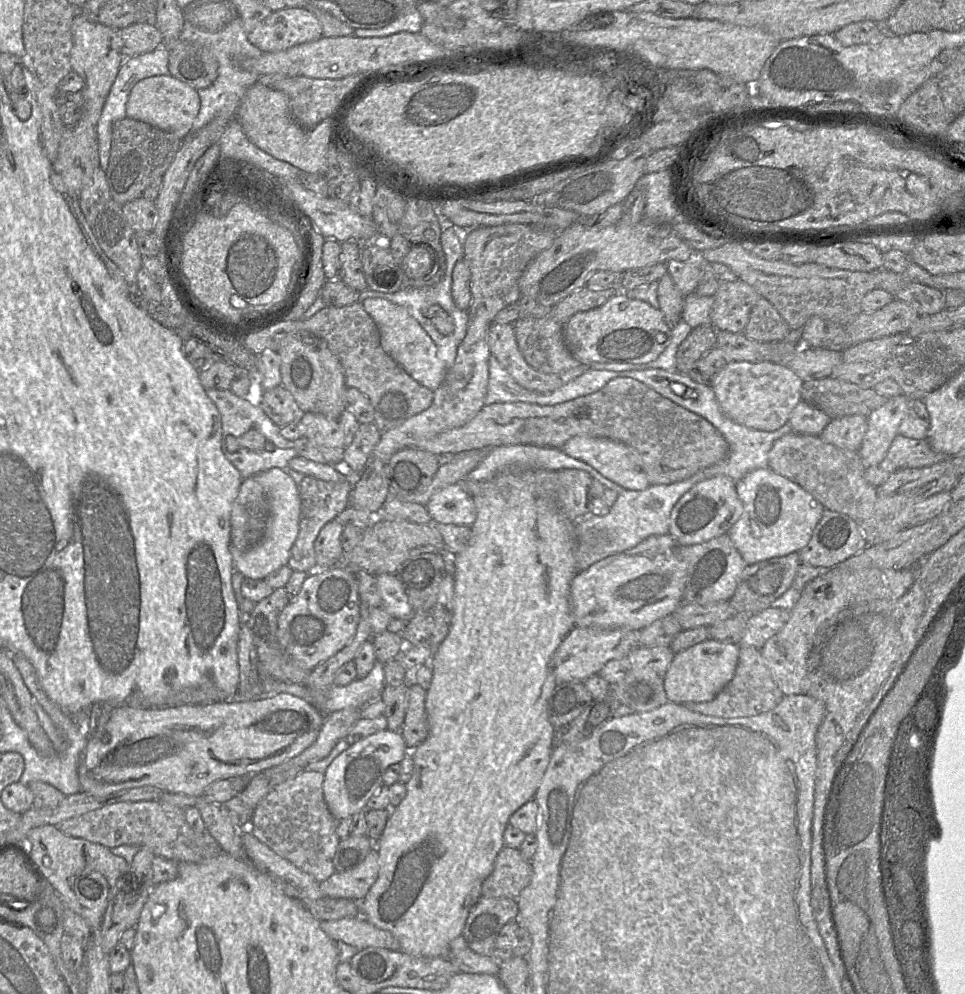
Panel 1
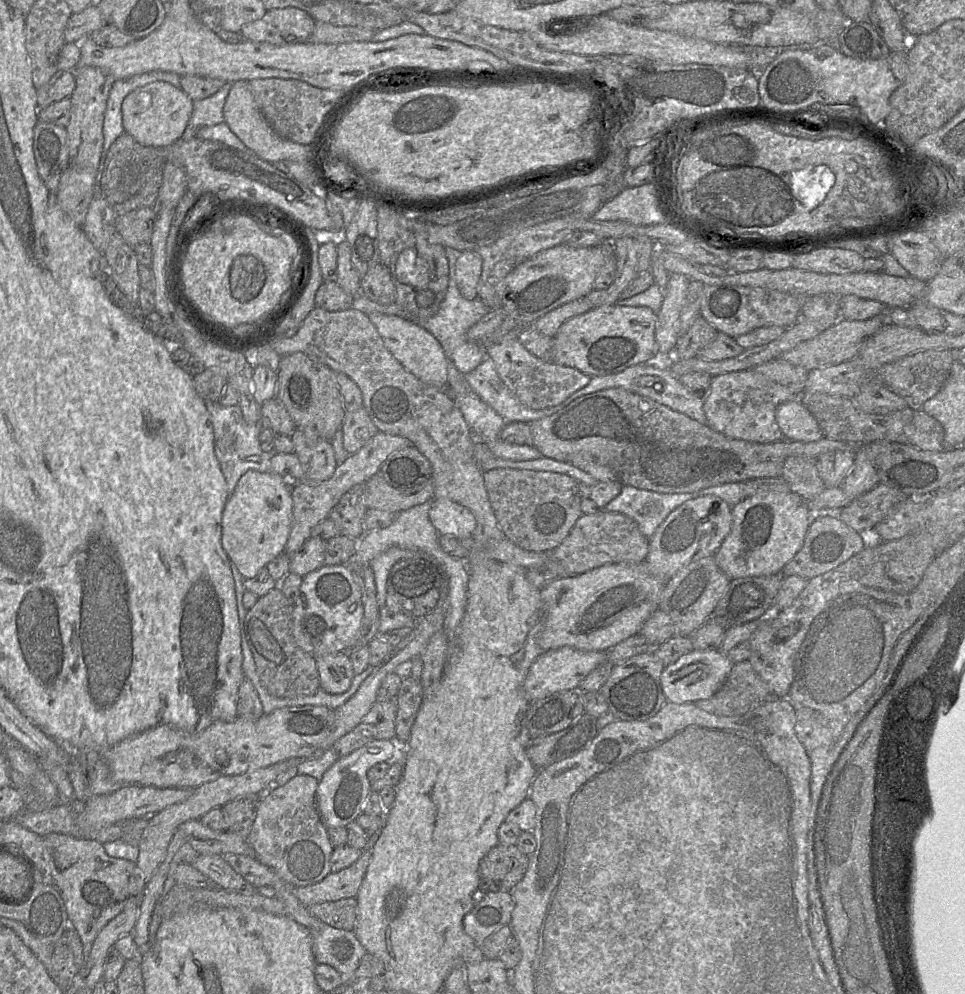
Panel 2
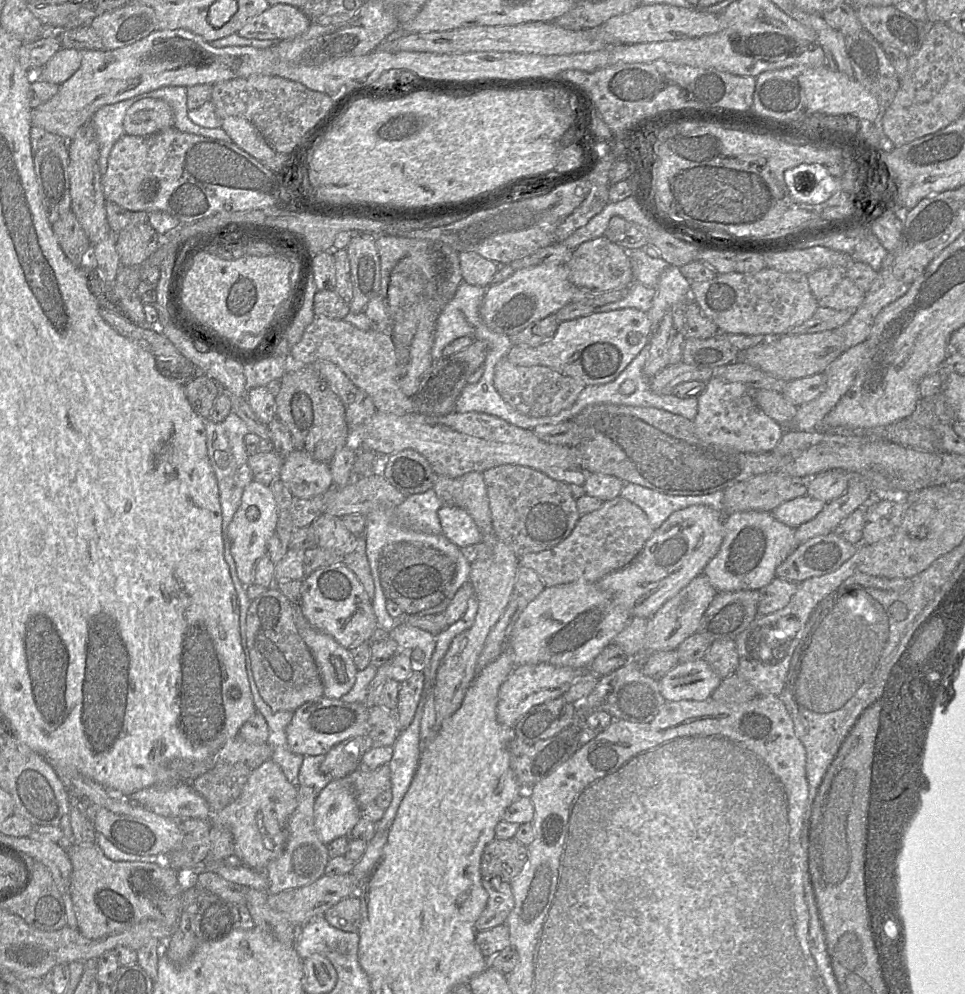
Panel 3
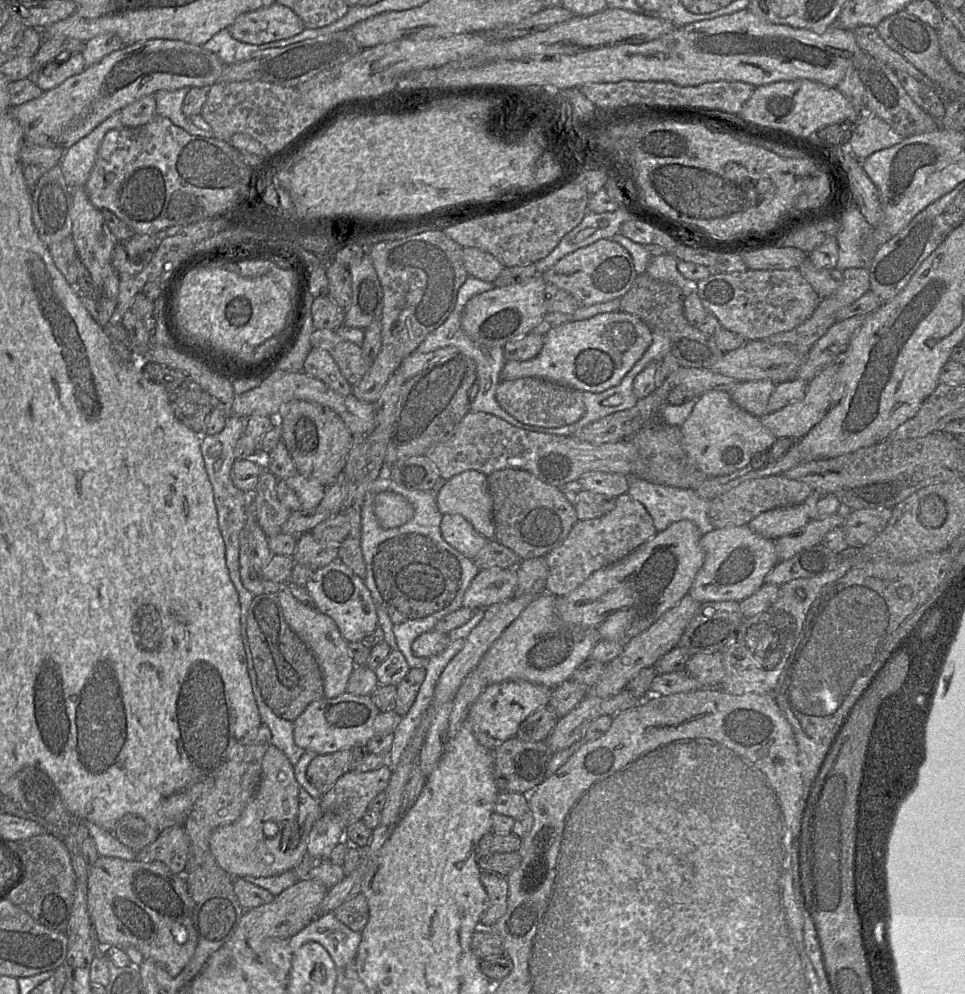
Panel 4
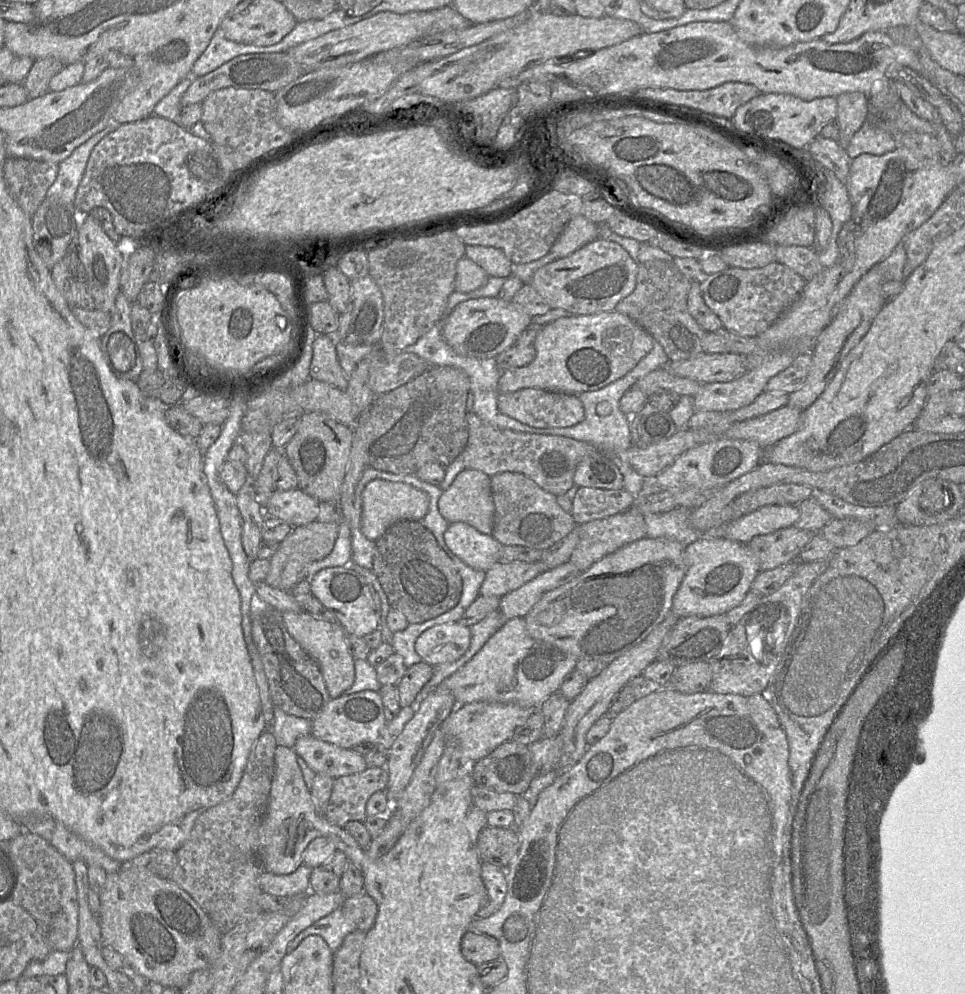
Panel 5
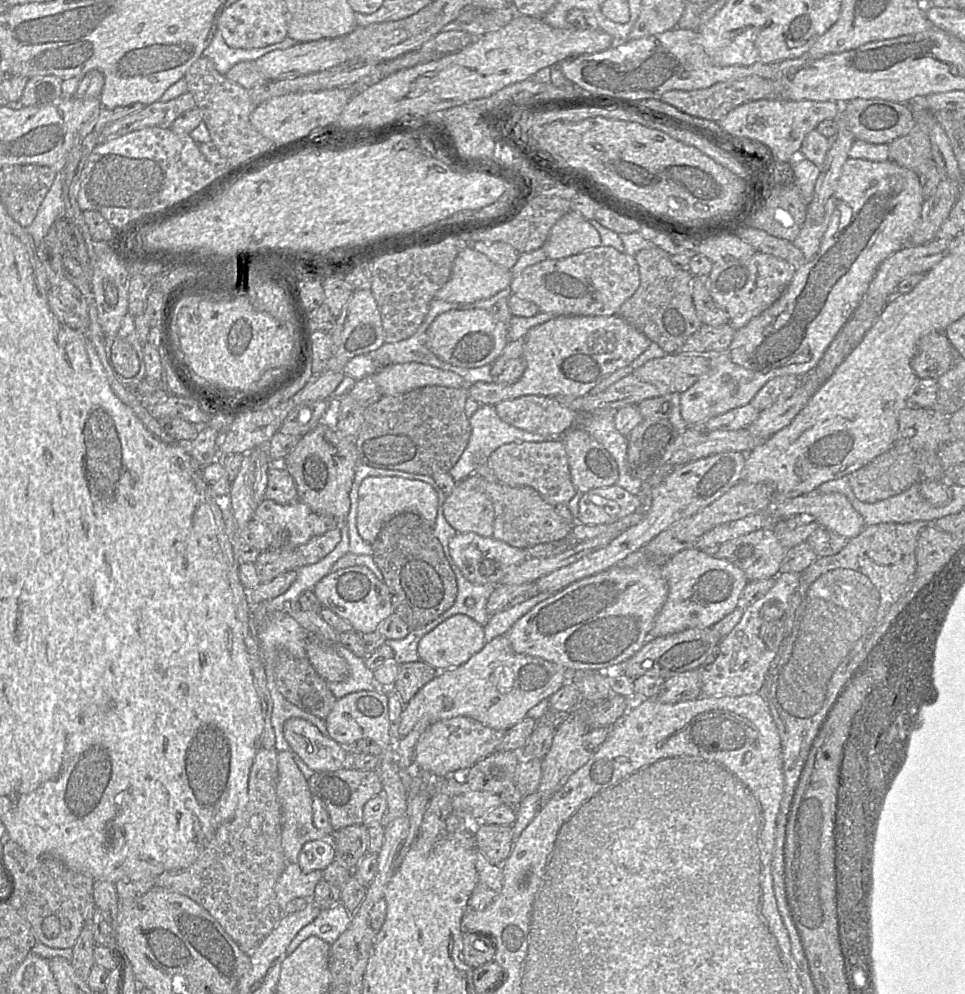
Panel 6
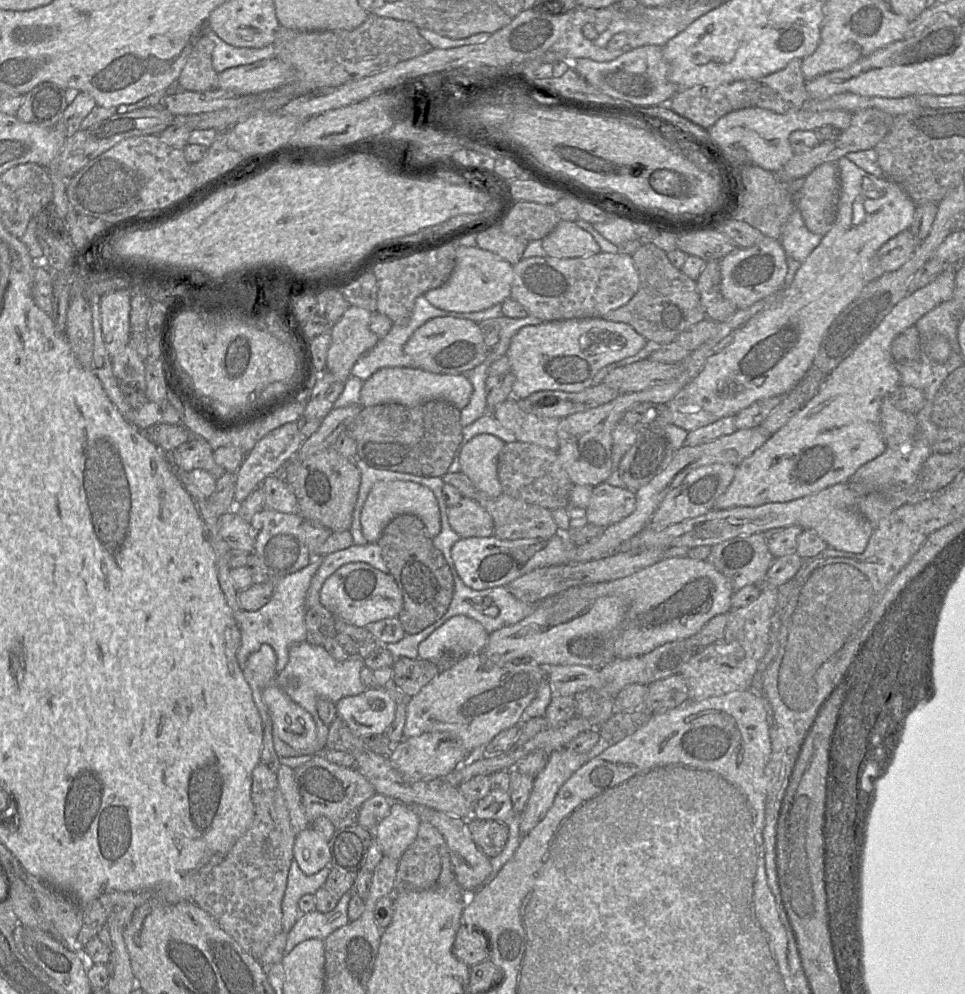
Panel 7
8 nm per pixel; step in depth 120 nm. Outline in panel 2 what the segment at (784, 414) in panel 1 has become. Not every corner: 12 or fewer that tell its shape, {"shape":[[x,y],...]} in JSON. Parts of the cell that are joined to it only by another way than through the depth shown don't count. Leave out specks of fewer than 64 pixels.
{"shape":[[752,369],[712,378],[707,425],[782,441],[777,407],[799,395]]}

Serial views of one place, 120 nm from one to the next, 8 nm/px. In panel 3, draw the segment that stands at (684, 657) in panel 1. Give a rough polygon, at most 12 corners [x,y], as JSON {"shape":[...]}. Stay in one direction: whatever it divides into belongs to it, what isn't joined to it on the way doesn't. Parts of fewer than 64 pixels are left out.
{"shape":[[704,659],[659,680],[666,701],[702,701],[721,680]]}

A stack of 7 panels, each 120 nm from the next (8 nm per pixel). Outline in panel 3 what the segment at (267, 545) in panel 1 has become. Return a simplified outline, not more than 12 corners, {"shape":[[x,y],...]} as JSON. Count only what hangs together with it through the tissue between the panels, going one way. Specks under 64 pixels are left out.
{"shape":[[253,480],[228,528],[249,586],[278,521],[269,486]]}

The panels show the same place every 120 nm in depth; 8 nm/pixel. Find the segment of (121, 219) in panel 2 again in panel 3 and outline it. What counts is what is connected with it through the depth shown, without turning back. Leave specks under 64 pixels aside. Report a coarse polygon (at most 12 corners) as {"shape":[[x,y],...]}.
{"shape":[[148,223],[116,234],[123,266],[141,266],[161,236]]}

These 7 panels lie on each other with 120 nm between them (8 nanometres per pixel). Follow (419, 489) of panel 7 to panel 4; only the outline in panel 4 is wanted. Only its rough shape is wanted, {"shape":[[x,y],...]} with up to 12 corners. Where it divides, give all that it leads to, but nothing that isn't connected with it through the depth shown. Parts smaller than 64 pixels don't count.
{"shape":[[384,491],[375,498],[381,527],[411,521],[415,509],[404,496]]}

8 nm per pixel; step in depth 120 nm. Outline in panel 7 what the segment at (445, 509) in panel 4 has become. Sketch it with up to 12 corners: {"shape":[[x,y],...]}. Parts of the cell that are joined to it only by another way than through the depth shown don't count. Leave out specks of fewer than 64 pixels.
{"shape":[[473,499],[447,507],[461,538],[490,537],[492,516]]}

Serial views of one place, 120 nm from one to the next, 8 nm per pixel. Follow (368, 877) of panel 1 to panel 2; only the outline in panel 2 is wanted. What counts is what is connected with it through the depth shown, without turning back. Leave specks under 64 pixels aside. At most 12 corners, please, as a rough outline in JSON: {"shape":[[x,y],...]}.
{"shape":[[370,845],[351,866],[295,887],[306,907],[356,897]]}

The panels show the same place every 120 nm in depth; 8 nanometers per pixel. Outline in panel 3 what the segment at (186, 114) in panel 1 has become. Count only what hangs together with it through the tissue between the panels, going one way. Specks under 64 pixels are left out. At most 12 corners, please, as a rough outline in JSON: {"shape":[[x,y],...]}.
{"shape":[[142,98],[127,109],[128,135],[148,136],[173,127],[164,100]]}

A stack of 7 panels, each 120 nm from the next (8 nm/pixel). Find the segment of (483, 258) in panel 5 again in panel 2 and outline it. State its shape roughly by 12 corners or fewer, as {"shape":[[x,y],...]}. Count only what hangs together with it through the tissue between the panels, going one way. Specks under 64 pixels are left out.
{"shape":[[463,251],[456,282],[467,300],[478,298],[482,258]]}

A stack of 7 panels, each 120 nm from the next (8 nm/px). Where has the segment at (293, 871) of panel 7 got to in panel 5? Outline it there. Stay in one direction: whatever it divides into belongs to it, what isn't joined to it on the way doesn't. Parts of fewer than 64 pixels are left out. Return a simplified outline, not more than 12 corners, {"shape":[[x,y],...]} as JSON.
{"shape":[[302,864],[291,874],[264,871],[265,893],[292,897],[310,892],[312,868]]}

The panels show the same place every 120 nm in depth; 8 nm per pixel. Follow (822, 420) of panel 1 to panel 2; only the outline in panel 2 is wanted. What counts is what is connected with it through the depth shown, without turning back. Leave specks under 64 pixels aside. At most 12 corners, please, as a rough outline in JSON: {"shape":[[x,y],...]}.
{"shape":[[799,398],[780,404],[775,417],[785,439],[824,437]]}

